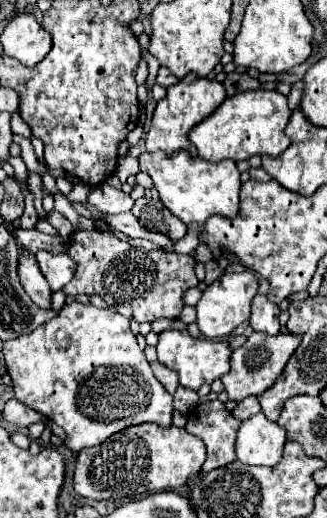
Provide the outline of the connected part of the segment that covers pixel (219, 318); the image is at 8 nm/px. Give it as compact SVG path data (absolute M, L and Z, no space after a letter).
M250 271L224 273L220 279L210 283L204 289L202 299L196 305L198 309L196 323L202 335L208 339L220 339L220 337L230 335L240 323L250 319L250 305L252 305L252 297L256 295L256 291L258 291L258 281L256 281L256 275Z

